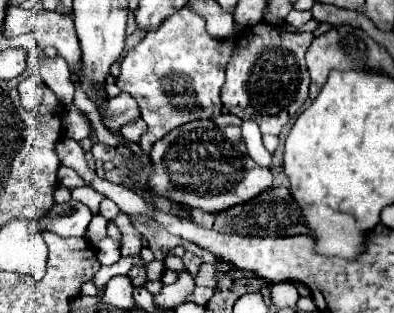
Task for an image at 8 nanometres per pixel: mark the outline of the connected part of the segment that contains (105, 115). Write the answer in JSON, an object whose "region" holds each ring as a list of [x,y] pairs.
{"region":[[[121,92],[117,98],[109,98],[103,106],[101,106],[101,120],[103,126],[111,132],[117,132],[123,124],[127,124],[129,120],[135,120],[139,116],[139,108],[137,102],[133,100],[133,96]]]}

